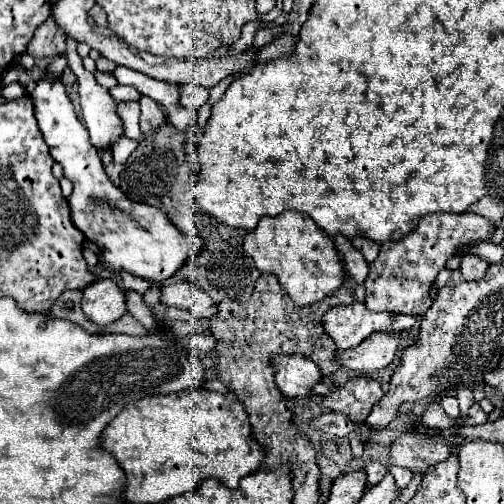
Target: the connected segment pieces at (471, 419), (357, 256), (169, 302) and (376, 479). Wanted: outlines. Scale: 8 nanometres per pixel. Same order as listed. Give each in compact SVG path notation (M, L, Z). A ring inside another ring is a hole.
M474 404L470 408L470 412L464 416L464 424L468 426L476 426L476 424L484 424L488 420L488 414L480 408L480 404Z
M334 236L334 246L336 250L342 252L342 260L346 262L346 268L350 272L350 276L354 278L356 284L364 284L366 280L366 272L368 272L368 262L364 260L364 256L342 236Z
M178 282L178 284L166 284L160 286L160 300L166 306L176 306L192 312L196 318L210 318L216 312L214 300L200 288L192 286L190 282Z
M368 462L364 472L366 472L366 488L370 488L370 486L376 486L376 484L382 482L388 468L384 464L380 464L380 462Z

